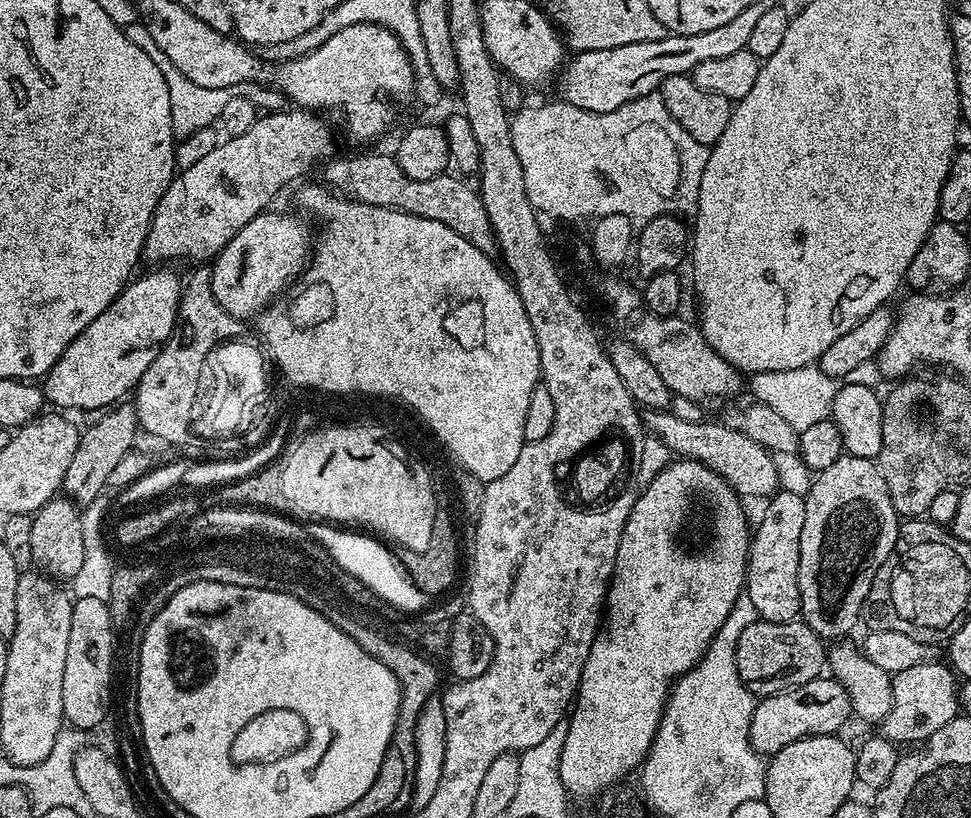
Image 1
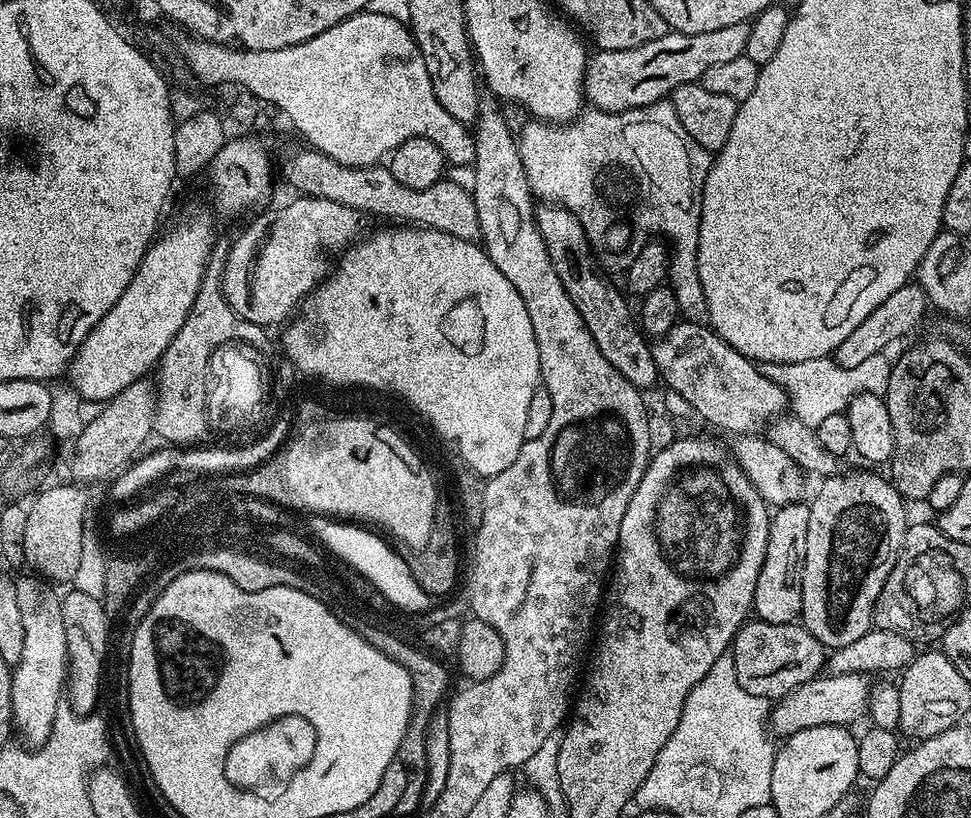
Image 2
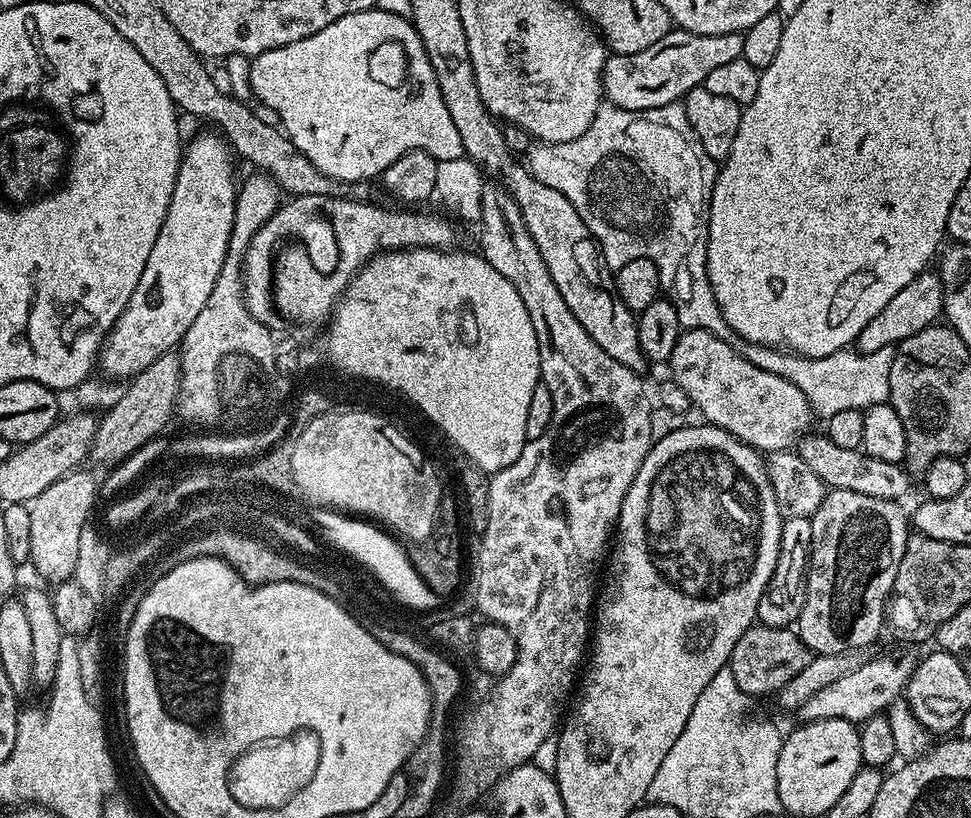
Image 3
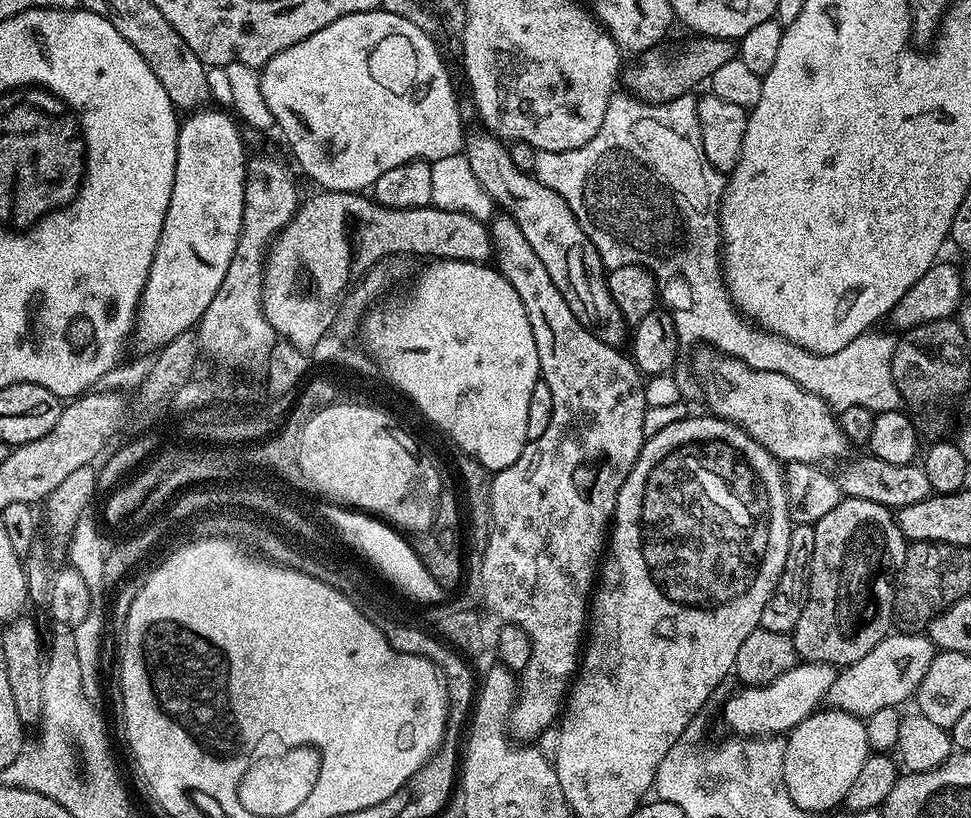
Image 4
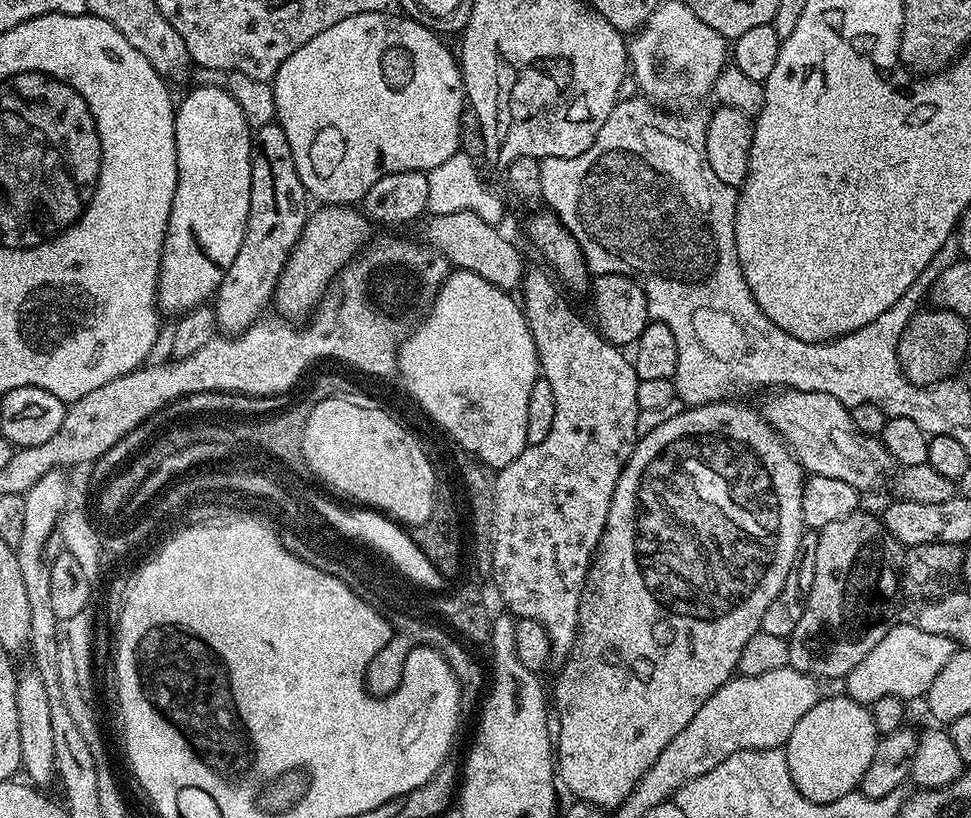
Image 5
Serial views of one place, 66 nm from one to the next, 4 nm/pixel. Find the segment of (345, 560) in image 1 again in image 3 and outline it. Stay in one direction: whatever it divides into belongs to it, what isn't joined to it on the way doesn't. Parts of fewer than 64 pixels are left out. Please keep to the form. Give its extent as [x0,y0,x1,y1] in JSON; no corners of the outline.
[316,510,442,612]

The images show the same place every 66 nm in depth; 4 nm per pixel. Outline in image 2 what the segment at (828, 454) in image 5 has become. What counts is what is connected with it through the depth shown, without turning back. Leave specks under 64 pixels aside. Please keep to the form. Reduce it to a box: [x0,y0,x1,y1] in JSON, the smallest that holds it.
[652,319,786,436]

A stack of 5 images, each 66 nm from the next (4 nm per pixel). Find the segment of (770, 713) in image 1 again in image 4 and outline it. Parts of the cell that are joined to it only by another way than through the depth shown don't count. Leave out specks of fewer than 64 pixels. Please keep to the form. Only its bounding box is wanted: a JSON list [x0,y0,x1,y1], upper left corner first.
[827,631,938,718]

